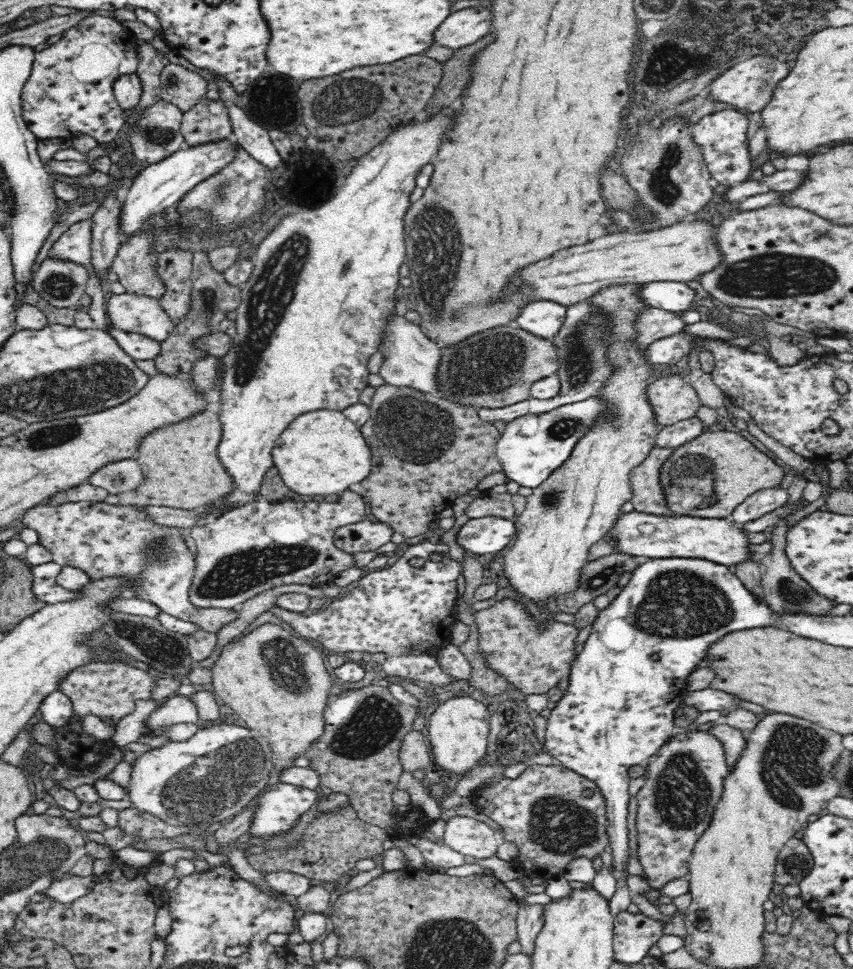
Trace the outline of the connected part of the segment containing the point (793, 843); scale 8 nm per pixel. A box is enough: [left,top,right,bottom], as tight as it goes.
[774,837,814,887]

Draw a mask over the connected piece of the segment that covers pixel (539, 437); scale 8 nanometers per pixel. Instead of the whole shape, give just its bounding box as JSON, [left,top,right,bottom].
[497,395,614,488]

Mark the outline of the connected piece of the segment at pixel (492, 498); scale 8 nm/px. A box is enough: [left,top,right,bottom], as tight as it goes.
[464,493,515,520]

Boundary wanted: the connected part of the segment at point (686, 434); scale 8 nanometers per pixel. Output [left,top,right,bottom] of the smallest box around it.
[655,415,707,448]

